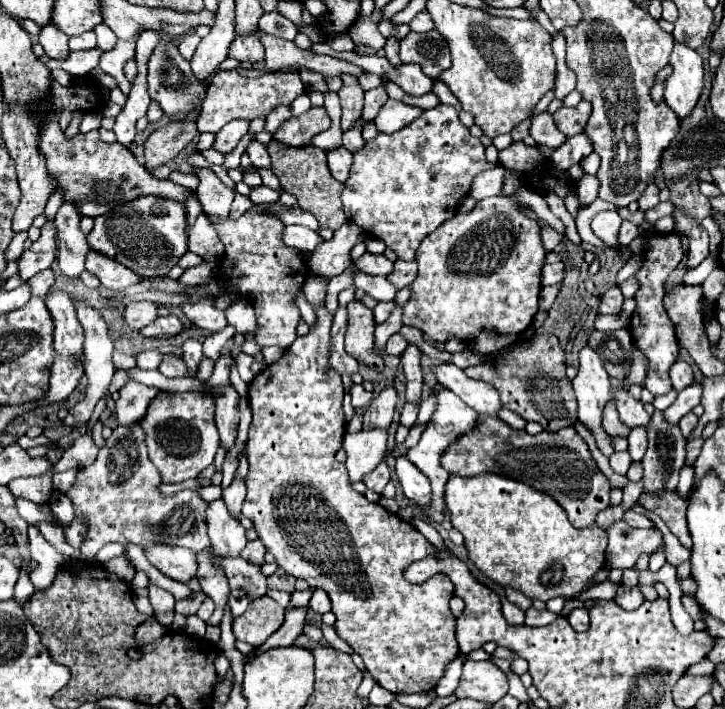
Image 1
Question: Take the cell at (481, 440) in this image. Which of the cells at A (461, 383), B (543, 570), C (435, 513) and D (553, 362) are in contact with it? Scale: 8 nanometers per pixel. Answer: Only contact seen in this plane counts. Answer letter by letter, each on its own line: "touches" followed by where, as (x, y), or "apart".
A: touches (488, 415)
B: touches (527, 485)
C: touches (454, 442)
D: touches (559, 430)

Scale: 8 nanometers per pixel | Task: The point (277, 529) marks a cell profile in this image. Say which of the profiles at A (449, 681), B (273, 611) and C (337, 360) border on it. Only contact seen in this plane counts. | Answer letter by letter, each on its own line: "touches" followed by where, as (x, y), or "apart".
A: touches (445, 670)
B: apart
C: touches (331, 347)

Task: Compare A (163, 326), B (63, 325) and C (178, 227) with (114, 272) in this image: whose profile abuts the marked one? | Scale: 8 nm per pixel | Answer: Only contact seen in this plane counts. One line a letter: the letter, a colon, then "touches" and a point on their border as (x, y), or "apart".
A: apart
B: apart
C: touches (117, 261)

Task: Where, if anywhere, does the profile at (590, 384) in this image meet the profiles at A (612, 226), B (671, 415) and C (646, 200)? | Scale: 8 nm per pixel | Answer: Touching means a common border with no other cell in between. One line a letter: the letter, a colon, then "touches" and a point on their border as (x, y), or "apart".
A: apart
B: apart
C: apart

